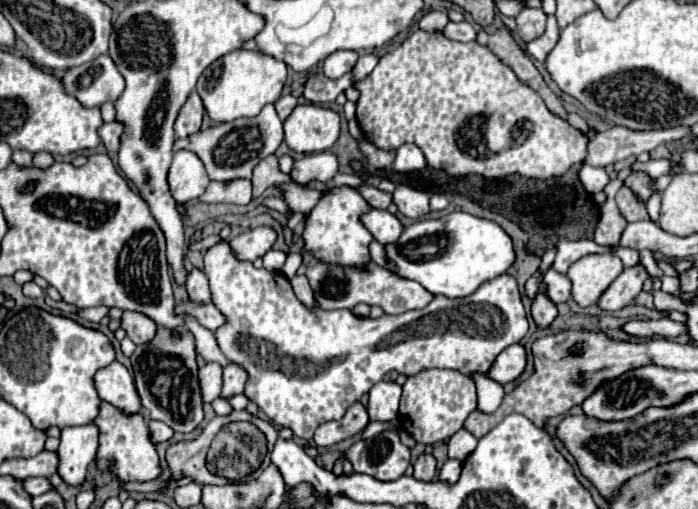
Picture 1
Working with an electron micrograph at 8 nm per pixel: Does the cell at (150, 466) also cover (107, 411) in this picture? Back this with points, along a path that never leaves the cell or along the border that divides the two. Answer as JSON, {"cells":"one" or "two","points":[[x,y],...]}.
{"cells":"one","points":[[130,438]]}

